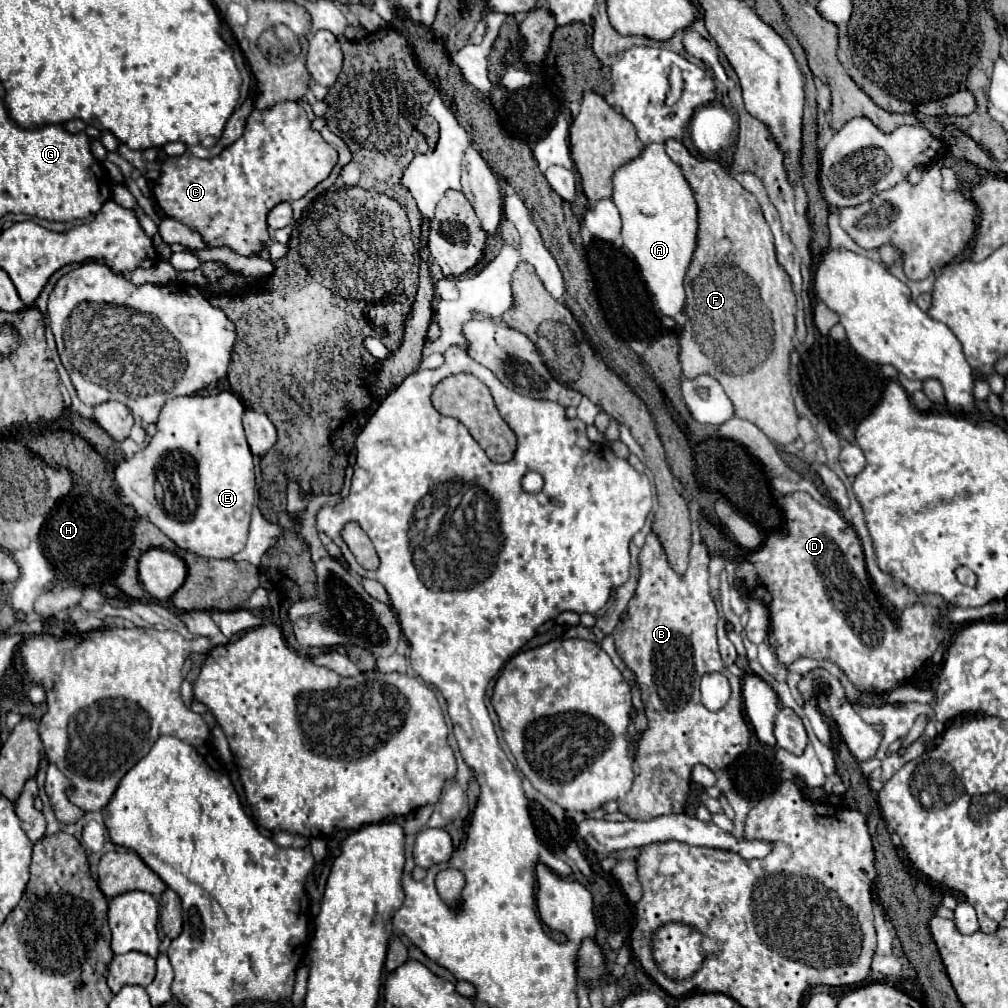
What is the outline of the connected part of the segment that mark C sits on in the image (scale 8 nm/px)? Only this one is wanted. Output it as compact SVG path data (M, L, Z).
M280 102L280 104L276 104L276 106L268 108L268 110L254 110L254 112L250 114L250 118L246 120L244 134L242 134L232 146L228 146L226 150L222 150L222 154L216 156L216 158L202 160L202 158L194 156L190 150L186 150L182 156L170 156L170 158L166 158L164 164L162 164L162 170L160 170L158 180L154 182L152 194L154 194L156 204L162 208L162 212L164 212L166 216L170 216L170 218L174 218L174 220L178 220L178 222L182 222L182 224L186 224L186 226L192 226L192 230L200 230L204 242L208 242L210 248L216 248L216 246L230 246L230 248L232 248L234 252L238 252L240 256L258 256L258 254L262 252L262 248L264 248L264 242L268 240L268 226L266 226L266 216L268 216L268 212L270 212L276 204L280 204L280 202L294 202L294 200L302 198L302 196L304 196L308 190L312 190L318 182L326 180L328 174L332 172L336 160L338 160L338 152L336 152L328 142L324 142L324 138L320 136L320 132L316 132L316 130L310 128L310 120L308 120L308 116L306 116L306 110L304 110L298 102Z

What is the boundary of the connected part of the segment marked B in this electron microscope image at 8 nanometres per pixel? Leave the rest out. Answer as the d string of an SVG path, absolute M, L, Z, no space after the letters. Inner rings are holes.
M650 532L638 556L638 562L640 562L640 578L638 578L638 588L628 602L628 618L614 628L612 636L618 656L634 672L636 682L640 686L648 728L642 732L634 756L634 774L636 774L634 786L624 798L618 798L616 802L618 802L618 812L626 814L630 820L652 820L661 815L685 812L690 794L692 768L696 764L704 764L716 772L736 762L736 758L748 750L750 728L744 720L740 678L734 676L722 664L718 652L718 642L716 642L718 614L708 586L710 556L706 546L704 544L692 546L690 566L684 576L678 576L670 568L658 536ZM706 672L722 672L730 682L731 698L718 712L711 712L700 702L700 690L698 690L700 684L696 676L704 676Z

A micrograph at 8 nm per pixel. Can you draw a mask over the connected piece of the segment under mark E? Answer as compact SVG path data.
M220 392L216 396L184 396L184 398L172 398L172 402L168 402L160 414L160 420L156 422L156 434L152 436L150 444L136 452L134 456L122 460L120 464L114 466L114 484L116 490L120 494L120 500L134 508L134 512L140 518L150 520L154 526L158 526L172 542L176 542L178 548L182 550L190 550L198 556L204 558L230 558L236 552L240 552L246 544L246 536L248 536L248 524L250 524L250 512L252 512L252 504L254 504L254 464L252 464L252 454L244 436L244 428L242 428L242 414L244 414L244 404L240 402L238 396L234 396L232 392Z

